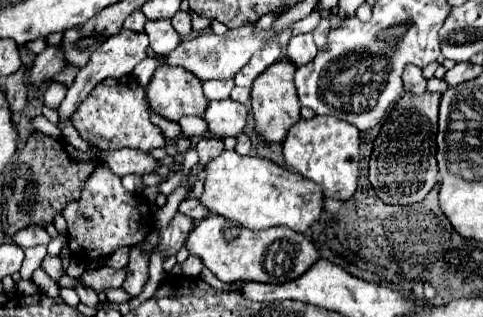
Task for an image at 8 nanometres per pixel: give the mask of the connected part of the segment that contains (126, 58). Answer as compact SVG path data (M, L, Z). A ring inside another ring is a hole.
M120 30L118 34L110 36L98 50L94 50L94 52L90 54L88 64L78 70L78 76L74 78L72 86L70 86L68 92L66 92L66 98L62 100L62 104L60 104L60 108L58 108L60 120L70 118L72 112L76 110L76 106L78 106L78 104L90 94L90 90L92 90L98 82L102 82L104 78L122 78L122 76L130 74L132 68L134 68L142 58L146 58L146 48L148 48L148 36L146 36L144 32L138 34L138 32L132 32L132 30Z

